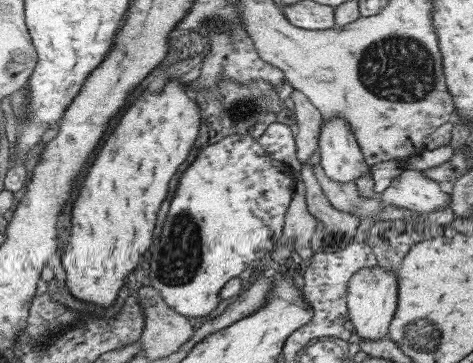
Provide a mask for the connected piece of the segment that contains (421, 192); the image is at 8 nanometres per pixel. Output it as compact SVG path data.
M411 168L401 171L376 197L383 204L423 214L449 207L449 193L441 191L438 180Z

